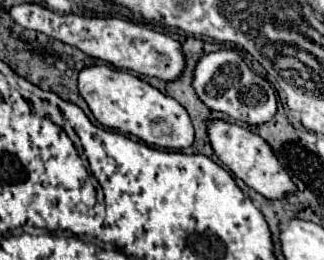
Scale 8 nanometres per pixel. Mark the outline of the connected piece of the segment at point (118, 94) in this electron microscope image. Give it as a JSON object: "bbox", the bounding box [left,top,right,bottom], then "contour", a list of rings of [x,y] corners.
{"bbox":[79,66,195,150],"contour":[[[91,66],[79,74],[79,94],[87,102],[95,120],[111,130],[131,134],[145,144],[153,144],[167,150],[189,148],[195,140],[193,124],[187,110],[171,96],[161,94],[151,84],[125,70],[115,70],[109,66]]]}

